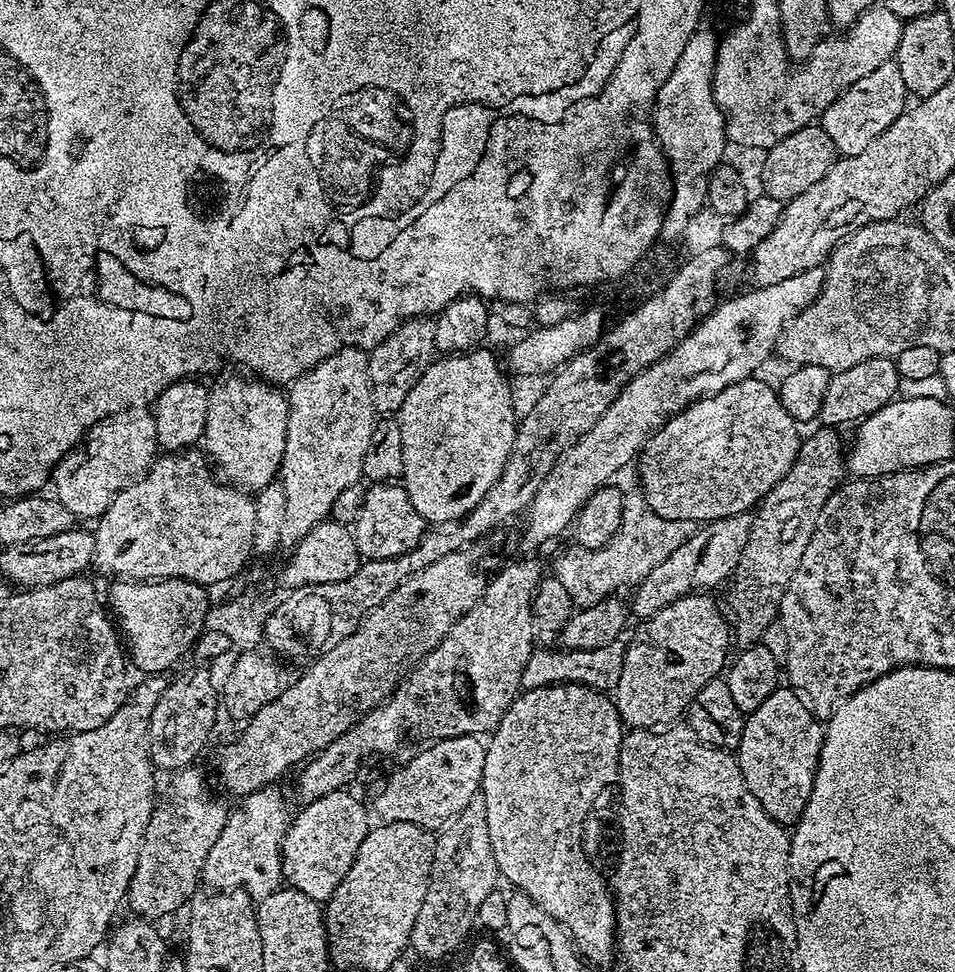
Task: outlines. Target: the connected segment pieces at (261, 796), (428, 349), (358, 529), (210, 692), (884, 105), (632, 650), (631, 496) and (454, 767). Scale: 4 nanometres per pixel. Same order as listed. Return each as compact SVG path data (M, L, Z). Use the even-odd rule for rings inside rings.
M272 784L265 785L258 791L243 797L238 802L240 804L236 810L234 808L229 811L224 828L208 852L202 870L201 881L211 891L235 891L243 888L254 902L258 902L281 887L284 879L280 847L284 843L284 836L291 824L292 812L288 810L281 792L274 787L276 786Z
M413 318L399 324L392 333L376 348L368 352L368 377L372 387L372 401L377 413L399 413L402 402L406 402L406 394L414 390L418 378L437 359L434 332L436 321L432 318Z
M400 482L372 484L366 494L366 502L362 502L362 514L358 514L352 528L352 536L364 560L398 558L414 550L423 538L426 522L422 514L410 502L410 494Z
M196 666L193 672L184 672L177 680L173 679L158 698L158 706L154 706L154 714L150 714L149 756L153 765L160 771L173 772L193 765L208 736L208 732L216 724L218 716L218 688L212 685L212 676L207 672L207 667Z
M895 59L887 60L882 62L882 66L878 66L878 70L866 74L866 78L858 78L854 86L845 90L821 114L818 124L830 138L830 142L834 142L840 156L862 154L862 150L866 150L870 142L879 138L906 111L909 100L908 87L906 82L902 82L902 70L898 70Z
M715 595L683 596L678 602L670 602L670 606L658 610L658 614L639 621L632 645L629 643L624 649L622 674L614 686L621 724L629 729L656 730L679 721L698 690L725 671L730 660L728 647L734 644L734 632L712 596Z
M639 491L627 493L624 502L624 520L621 528L610 538L602 549L586 549L579 546L571 546L560 556L556 564L554 577L562 582L566 593L572 599L577 609L589 608L598 602L602 602L613 594L619 593L623 584L635 586L659 566L686 542L686 538L692 535L693 525L687 520L667 520L658 514L654 514L644 503L644 497Z
M479 735L437 739L422 748L401 768L394 769L377 790L371 807L374 812L376 807L383 823L410 822L414 826L439 830L481 795L480 783L486 770L486 744Z

